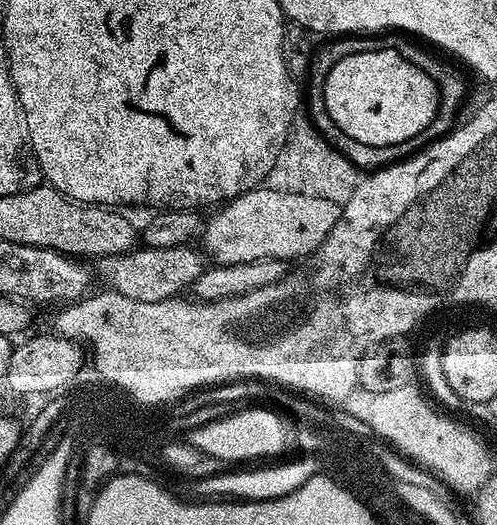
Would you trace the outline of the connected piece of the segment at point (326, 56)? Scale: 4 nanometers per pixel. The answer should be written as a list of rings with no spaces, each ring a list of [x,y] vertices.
[[[341,34],[336,38],[326,39],[329,41],[327,41],[322,48],[320,45],[320,47],[314,51],[313,61],[309,63],[309,74],[307,77],[307,85],[309,84],[309,108],[307,108],[307,115],[321,135],[323,135],[333,147],[337,148],[342,155],[346,156],[346,158],[360,170],[376,170],[378,168],[388,168],[390,164],[400,164],[402,160],[408,160],[410,156],[415,156],[418,152],[422,152],[423,149],[441,139],[441,137],[449,135],[458,123],[457,111],[460,110],[461,103],[465,100],[464,74],[466,75],[466,73],[462,71],[452,59],[442,58],[436,51],[430,50],[424,43],[418,42],[416,39],[410,38],[408,35],[397,34],[394,36],[397,37],[395,37],[394,40],[391,40],[392,47],[396,48],[399,54],[403,54],[403,58],[407,58],[413,64],[417,64],[419,70],[423,70],[433,79],[439,97],[435,118],[426,128],[424,128],[424,130],[422,130],[422,132],[415,134],[415,138],[407,138],[407,142],[388,144],[387,146],[371,146],[370,144],[360,144],[359,142],[355,142],[355,138],[343,134],[343,130],[339,130],[339,126],[335,126],[331,114],[327,114],[327,110],[325,109],[323,86],[325,85],[325,79],[331,70],[331,66],[335,66],[335,62],[339,62],[339,58],[347,58],[347,54],[359,54],[360,52],[367,52],[371,48],[386,47],[387,40],[384,40],[386,38],[384,35]]]

